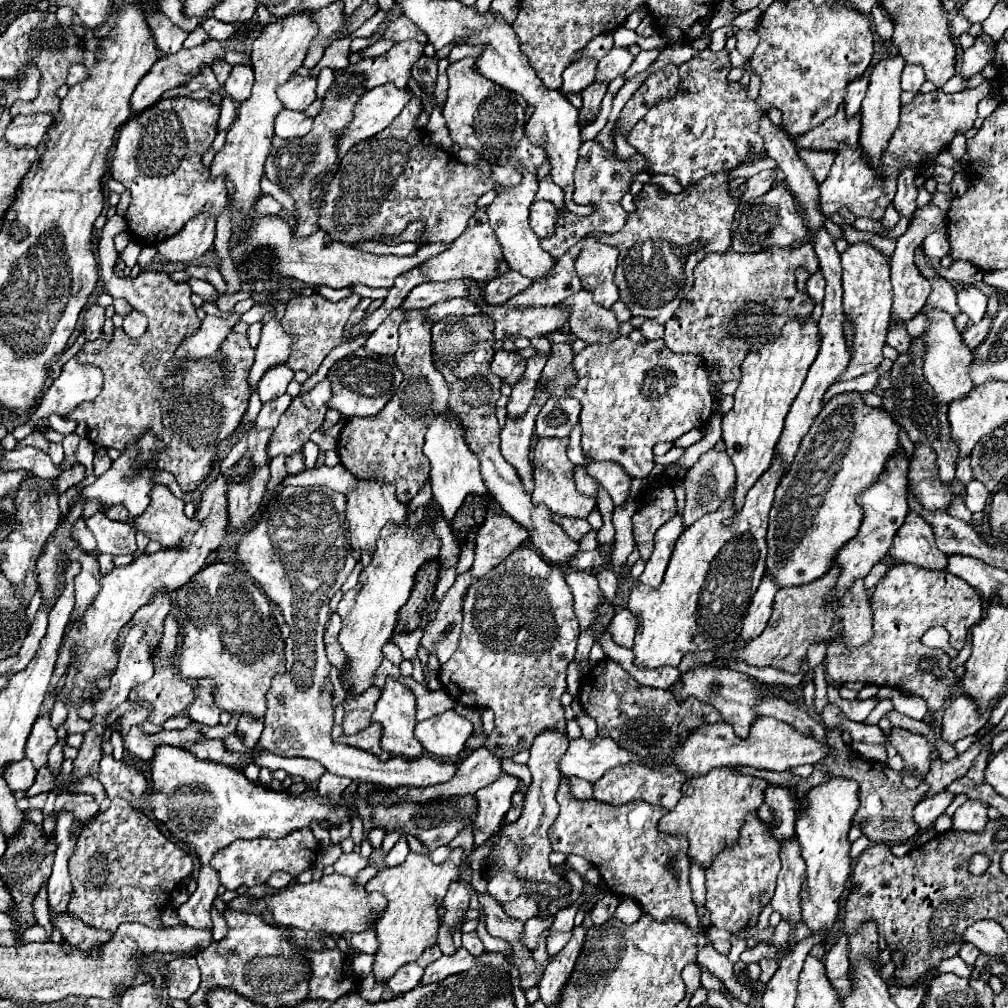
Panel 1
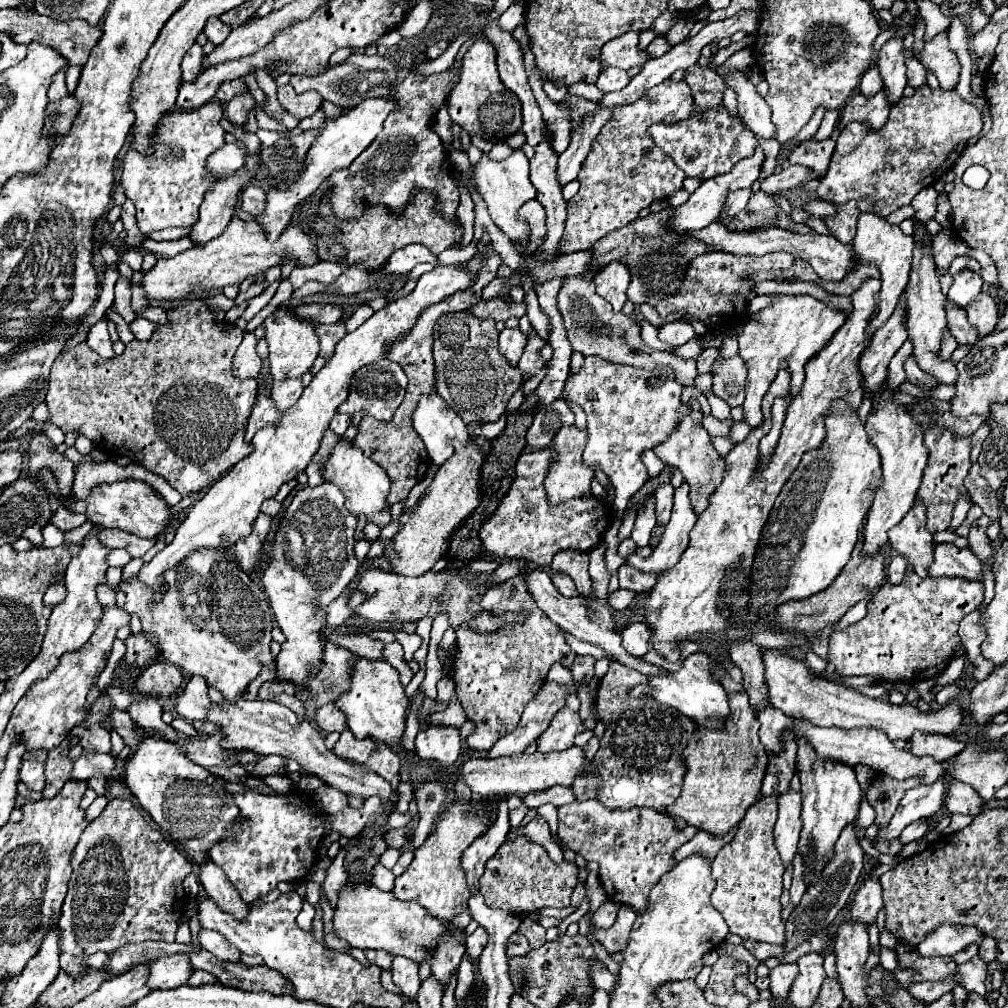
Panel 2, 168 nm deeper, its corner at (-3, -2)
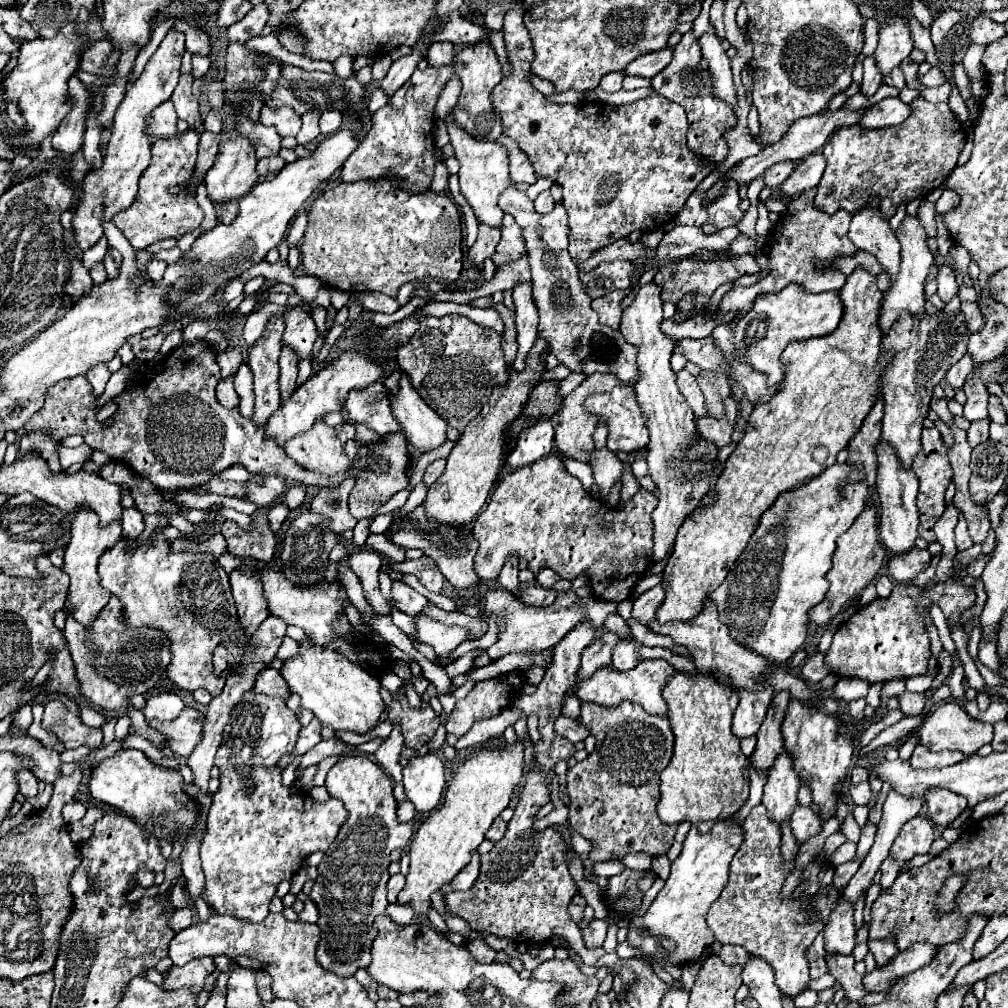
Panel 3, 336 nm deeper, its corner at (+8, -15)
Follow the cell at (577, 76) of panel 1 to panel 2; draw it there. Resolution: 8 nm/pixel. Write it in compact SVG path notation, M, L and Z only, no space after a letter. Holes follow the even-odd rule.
M629 31L621 37L611 39L609 43L605 43L601 47L601 69L605 67L619 67L619 69L629 69L633 65L643 65L649 55L647 51L639 51L637 49L639 43L639 33L637 31Z

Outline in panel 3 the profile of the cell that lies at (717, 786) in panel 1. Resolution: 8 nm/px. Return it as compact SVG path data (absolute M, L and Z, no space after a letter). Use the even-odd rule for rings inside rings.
M676 670L668 678L662 696L668 702L668 720L674 732L674 754L670 764L660 776L662 798L658 802L658 816L664 824L680 824L682 820L702 820L698 824L698 830L708 832L716 820L730 818L732 814L736 814L748 798L748 780L744 778L744 770L748 768L750 762L740 752L740 740L732 736L732 728L730 728L732 714L738 706L738 692L730 682L728 684L720 682L710 672L686 674Z

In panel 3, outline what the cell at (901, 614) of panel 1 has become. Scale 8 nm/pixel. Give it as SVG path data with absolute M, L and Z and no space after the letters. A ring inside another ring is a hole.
M954 580L940 582L928 590L920 590L914 584L896 584L888 598L876 598L838 626L832 646L826 652L826 662L834 674L856 676L872 684L888 682L892 678L922 676L926 674L928 658L932 656L930 638L922 620L922 608L938 604L944 610L944 616L950 620L948 624L954 626L954 622L960 620L960 614L968 610L974 600L974 588Z

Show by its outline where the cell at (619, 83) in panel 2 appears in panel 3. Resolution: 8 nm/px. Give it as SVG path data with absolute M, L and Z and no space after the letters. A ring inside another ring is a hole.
M610 72L610 74L602 76L600 88L604 92L618 92L622 88L622 80L624 80L624 74L622 72Z

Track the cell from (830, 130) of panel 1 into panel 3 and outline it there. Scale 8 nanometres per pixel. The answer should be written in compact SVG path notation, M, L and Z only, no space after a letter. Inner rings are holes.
M898 96L896 98L884 98L882 102L870 106L862 120L860 126L866 128L886 128L886 126L894 126L894 124L902 124L908 116L910 116L912 108L910 104L902 102Z

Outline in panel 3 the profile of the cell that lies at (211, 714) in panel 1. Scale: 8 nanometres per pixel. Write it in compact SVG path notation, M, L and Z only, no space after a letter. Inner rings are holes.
M162 692L156 696L150 696L146 700L146 706L142 708L142 714L146 716L146 720L174 720L180 710L184 708L184 702L178 694L170 694L170 692Z

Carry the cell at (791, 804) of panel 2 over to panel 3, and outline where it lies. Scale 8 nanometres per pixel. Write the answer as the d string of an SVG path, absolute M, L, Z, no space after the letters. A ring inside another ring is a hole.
M784 750L770 768L770 776L764 786L762 804L768 808L768 816L772 820L782 822L796 810L796 792L800 784L800 776L792 768L792 756Z

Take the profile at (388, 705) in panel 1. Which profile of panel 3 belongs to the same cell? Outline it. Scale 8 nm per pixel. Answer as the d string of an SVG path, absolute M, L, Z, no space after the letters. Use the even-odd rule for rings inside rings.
M312 638L298 642L300 654L282 662L280 674L286 680L290 692L302 698L302 706L312 710L314 716L322 722L338 730L350 730L358 734L366 734L378 724L378 718L384 710L384 702L380 696L380 680L368 674L358 664L350 662L340 652L326 652L314 646Z

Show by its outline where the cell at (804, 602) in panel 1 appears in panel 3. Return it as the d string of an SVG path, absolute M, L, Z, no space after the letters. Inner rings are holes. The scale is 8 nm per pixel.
M866 502L866 508L860 512L860 516L854 520L854 524L838 538L836 552L834 552L834 566L830 568L826 580L830 582L828 596L809 612L810 623L818 626L826 624L830 618L834 618L844 604L856 598L860 590L864 590L872 580L876 578L878 570L882 568L882 562L886 558L886 548L880 544L878 538L878 512L874 502Z

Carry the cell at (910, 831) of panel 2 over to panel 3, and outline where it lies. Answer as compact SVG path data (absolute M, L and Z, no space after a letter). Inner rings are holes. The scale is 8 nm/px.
M886 858L880 866L880 872L882 872L882 878L880 878L880 888L886 890L894 884L896 876L898 876L898 868L896 868L896 862L892 858Z

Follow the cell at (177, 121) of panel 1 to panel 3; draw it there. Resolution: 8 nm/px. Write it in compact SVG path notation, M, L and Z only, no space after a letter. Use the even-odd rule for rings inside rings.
M186 130L180 136L174 138L160 138L152 144L152 160L150 166L144 170L144 176L140 176L140 190L138 200L132 208L126 208L120 212L120 216L114 216L114 226L126 236L126 240L132 244L134 250L144 250L150 244L164 240L164 238L180 238L182 234L196 230L204 218L202 208L196 202L196 194L190 190L180 192L178 196L172 196L168 192L170 186L186 184L192 176L192 168L196 166L196 148L198 148L198 134Z

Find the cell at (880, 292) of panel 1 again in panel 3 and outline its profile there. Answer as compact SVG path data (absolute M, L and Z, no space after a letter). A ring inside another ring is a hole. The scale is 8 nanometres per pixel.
M874 196L864 208L860 208L852 216L848 236L852 238L858 250L870 252L878 258L878 262L886 268L886 274L892 278L894 284L896 276L900 274L900 244L888 220L882 216L878 204L880 198Z

